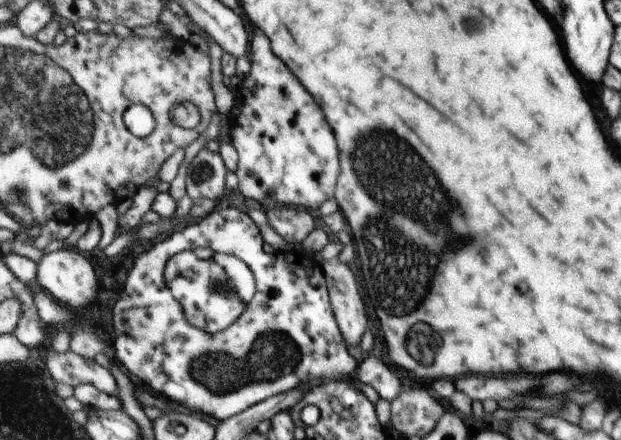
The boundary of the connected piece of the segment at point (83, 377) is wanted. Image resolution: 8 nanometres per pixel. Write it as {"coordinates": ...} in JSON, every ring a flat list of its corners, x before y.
{"coordinates":[[51,347,43,350,43,355,57,383,64,383,73,388,83,384,94,384,104,393,117,395,117,381,113,373,99,365,97,361,77,355,71,350,60,354]]}

